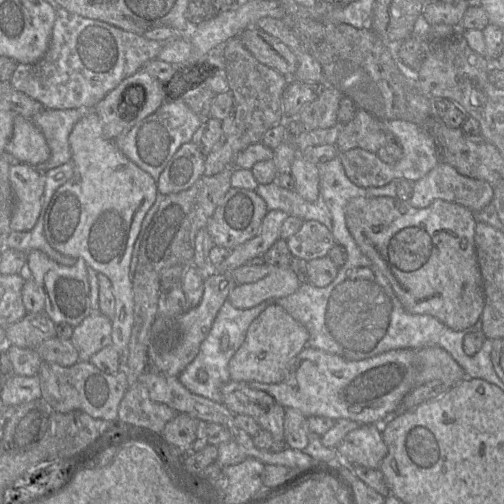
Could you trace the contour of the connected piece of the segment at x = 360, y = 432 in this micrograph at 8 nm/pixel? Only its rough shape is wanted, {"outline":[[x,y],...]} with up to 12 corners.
{"outline":[[361,424],[336,448],[348,465],[380,469],[380,424]]}

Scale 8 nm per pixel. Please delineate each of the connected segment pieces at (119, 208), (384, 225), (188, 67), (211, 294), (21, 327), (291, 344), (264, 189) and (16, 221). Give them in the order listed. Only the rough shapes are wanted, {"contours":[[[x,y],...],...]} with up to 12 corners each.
{"contours":[[[74,125],[74,173],[44,234],[110,279],[112,346],[134,323],[130,263],[157,183],[104,137]],[[354,198],[345,218],[407,312],[481,319],[477,217]],[[206,62],[175,65],[165,101],[185,100],[215,72]],[[229,274],[204,279],[200,303],[158,314],[148,369],[178,376],[196,357],[229,293]],[[44,312],[6,328],[8,345],[36,348],[56,336]],[[278,304],[250,324],[233,381],[284,381],[307,329]],[[275,182],[256,192],[268,211],[314,220],[332,232],[331,214],[321,193],[315,202]],[[12,162],[12,231],[31,230],[41,212],[45,176]]]}

